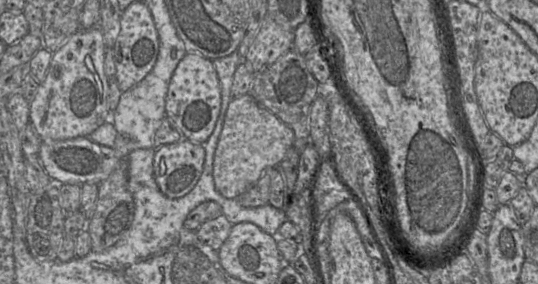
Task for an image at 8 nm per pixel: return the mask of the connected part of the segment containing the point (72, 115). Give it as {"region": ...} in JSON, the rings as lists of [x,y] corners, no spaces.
{"region":[[[99,26],[79,29],[53,52],[45,79],[30,103],[30,123],[44,140],[87,137],[111,118],[109,82],[104,70],[106,45]]]}

